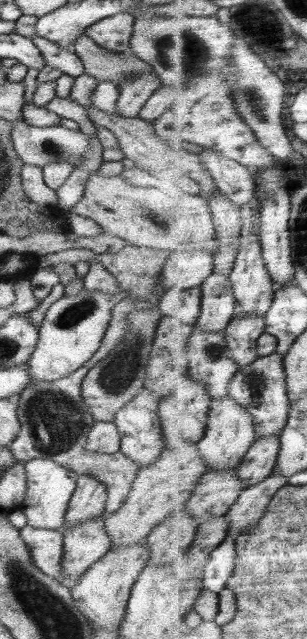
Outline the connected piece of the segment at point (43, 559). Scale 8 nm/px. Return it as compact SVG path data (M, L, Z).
M25 525L20 529L20 536L29 547L31 558L37 568L49 577L53 577L63 587L73 589L80 579L65 576L63 570L63 533L53 529L37 529Z

